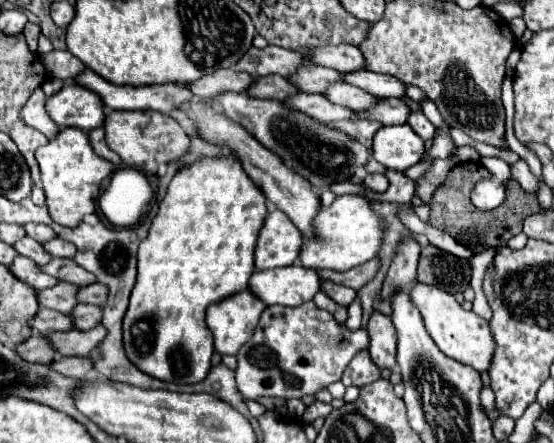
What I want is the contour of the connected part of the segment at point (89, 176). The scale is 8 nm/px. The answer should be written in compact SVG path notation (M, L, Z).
M64 128L46 146L36 150L36 160L42 172L42 184L46 192L46 206L54 222L62 226L76 226L86 214L96 210L96 196L102 180L114 172L114 164L94 154L88 134L80 128Z

